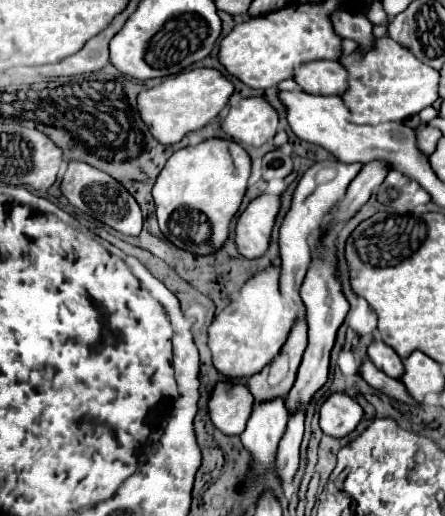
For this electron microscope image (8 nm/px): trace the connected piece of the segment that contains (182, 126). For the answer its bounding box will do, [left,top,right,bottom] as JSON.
[137,68,233,145]

